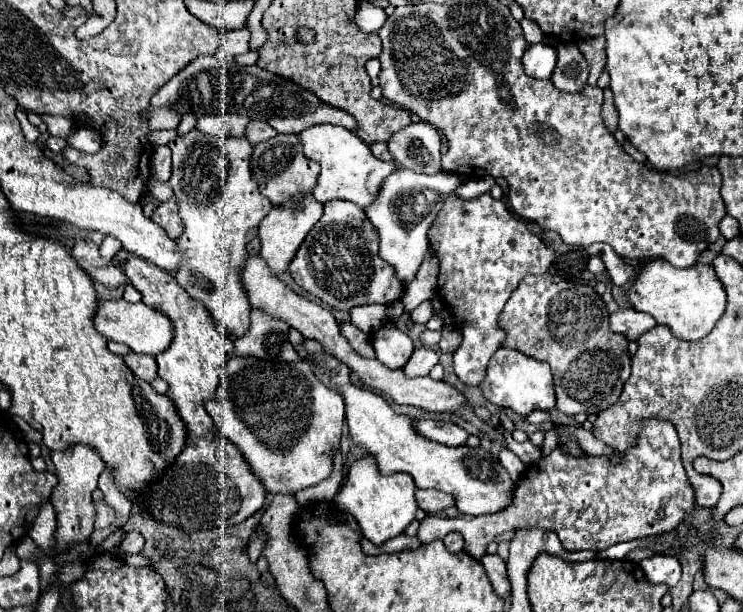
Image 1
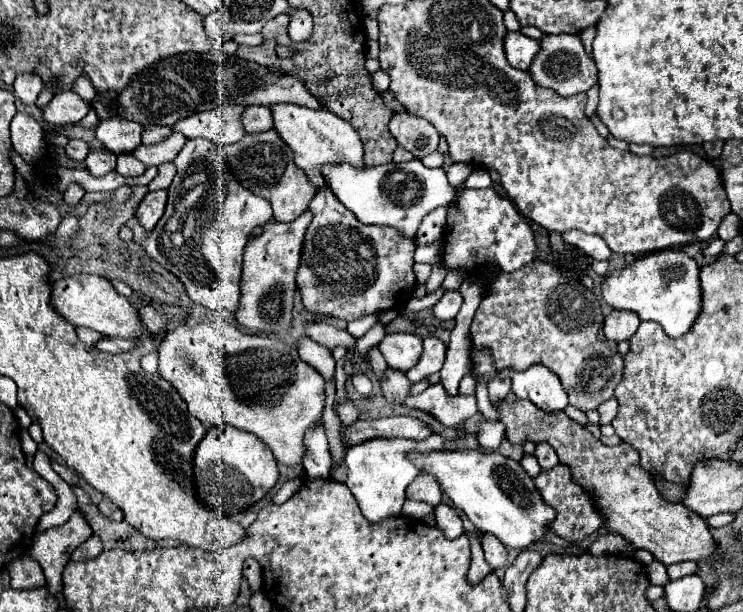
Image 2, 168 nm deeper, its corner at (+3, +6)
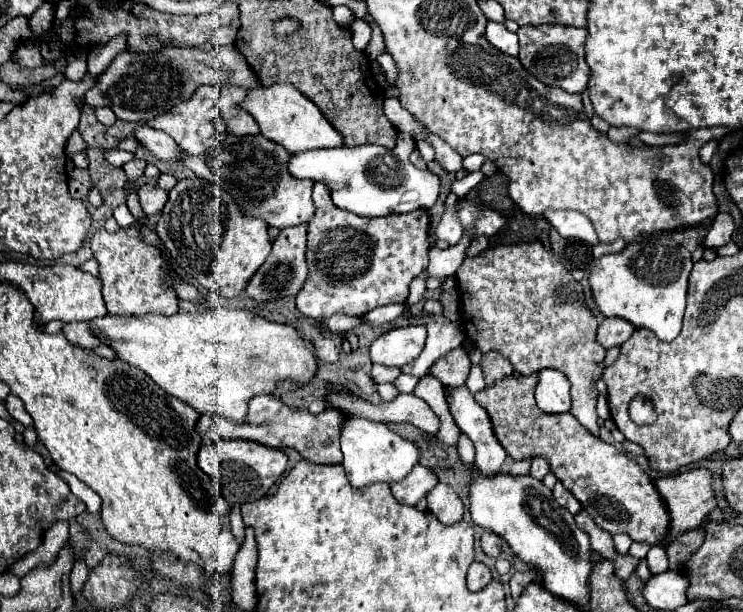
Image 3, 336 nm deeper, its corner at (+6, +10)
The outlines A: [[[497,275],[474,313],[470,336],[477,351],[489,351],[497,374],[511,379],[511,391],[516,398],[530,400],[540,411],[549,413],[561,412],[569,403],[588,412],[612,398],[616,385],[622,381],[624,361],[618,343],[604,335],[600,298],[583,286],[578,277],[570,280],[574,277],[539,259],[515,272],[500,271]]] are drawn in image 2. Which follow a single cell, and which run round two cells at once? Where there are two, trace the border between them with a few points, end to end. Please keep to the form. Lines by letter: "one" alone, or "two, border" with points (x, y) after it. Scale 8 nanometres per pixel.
A: two, border (497, 371), (501, 368), (522, 370), (540, 363), (559, 379), (569, 402)

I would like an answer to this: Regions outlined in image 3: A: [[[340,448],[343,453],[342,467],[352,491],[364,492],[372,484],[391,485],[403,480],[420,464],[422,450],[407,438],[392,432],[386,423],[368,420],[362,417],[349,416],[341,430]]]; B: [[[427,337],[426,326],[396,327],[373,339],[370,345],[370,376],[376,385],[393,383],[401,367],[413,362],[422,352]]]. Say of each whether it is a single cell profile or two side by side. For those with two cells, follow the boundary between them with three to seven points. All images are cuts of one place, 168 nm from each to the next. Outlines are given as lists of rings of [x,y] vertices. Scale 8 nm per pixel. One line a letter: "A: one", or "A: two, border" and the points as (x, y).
A: one
B: two, border (372, 363), (386, 365), (400, 368)

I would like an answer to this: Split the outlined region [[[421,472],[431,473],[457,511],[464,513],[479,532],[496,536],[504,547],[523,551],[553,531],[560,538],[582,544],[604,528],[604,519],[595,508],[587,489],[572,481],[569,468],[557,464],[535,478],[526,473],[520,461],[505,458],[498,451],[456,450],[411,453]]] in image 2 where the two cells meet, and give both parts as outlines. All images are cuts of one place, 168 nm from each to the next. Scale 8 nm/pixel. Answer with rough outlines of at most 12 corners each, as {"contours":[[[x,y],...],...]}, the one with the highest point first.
{"contours":[[[498,451],[411,453],[479,532],[523,551],[556,512]],[[559,463],[533,480],[551,531],[582,544],[604,528],[587,489]]]}

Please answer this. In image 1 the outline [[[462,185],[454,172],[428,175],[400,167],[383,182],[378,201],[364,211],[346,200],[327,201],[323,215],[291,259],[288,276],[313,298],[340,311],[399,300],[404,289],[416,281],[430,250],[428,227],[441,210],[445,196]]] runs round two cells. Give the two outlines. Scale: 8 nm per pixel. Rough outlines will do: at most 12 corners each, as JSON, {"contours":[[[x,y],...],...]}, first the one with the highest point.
{"contours":[[[399,168],[364,210],[403,289],[458,174]],[[327,201],[287,274],[340,311],[404,289],[363,209]]]}

